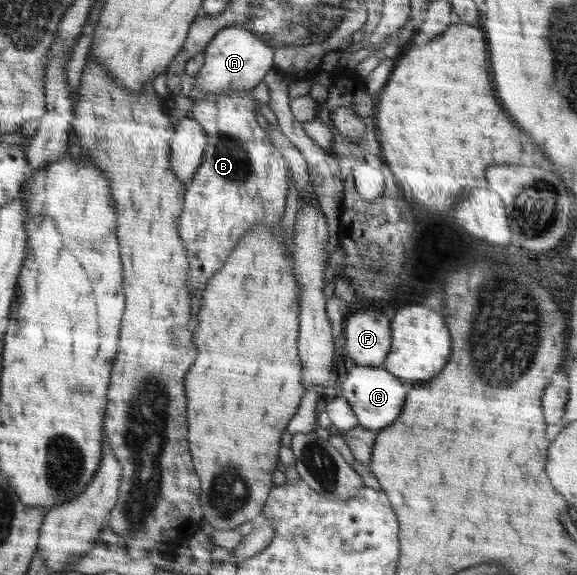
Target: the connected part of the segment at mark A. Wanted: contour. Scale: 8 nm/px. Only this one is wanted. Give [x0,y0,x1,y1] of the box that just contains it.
[192,24,274,96]

